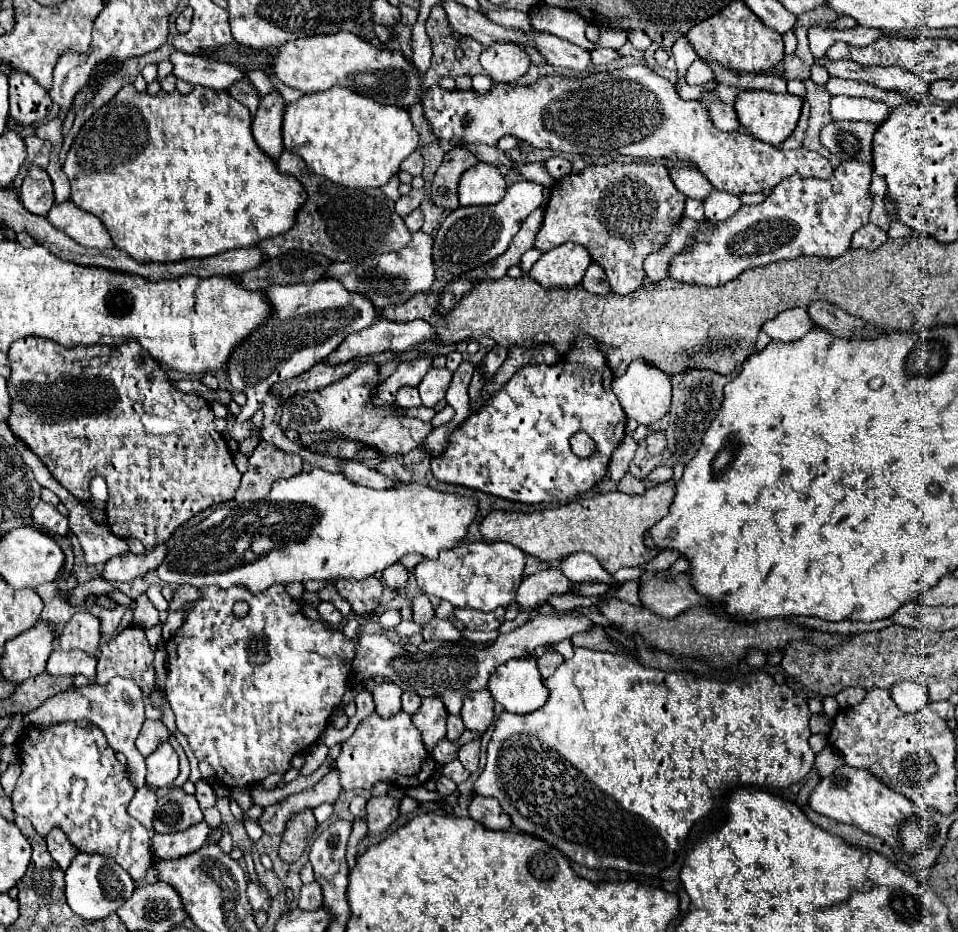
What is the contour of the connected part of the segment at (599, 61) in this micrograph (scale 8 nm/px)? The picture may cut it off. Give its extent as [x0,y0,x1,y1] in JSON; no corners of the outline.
[589,48,619,66]

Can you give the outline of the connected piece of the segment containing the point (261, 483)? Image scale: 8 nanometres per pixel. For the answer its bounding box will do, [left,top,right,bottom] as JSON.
[235,440,301,502]

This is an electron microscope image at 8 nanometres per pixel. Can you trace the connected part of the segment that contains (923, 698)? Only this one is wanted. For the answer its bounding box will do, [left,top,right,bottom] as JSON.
[889,682,929,712]

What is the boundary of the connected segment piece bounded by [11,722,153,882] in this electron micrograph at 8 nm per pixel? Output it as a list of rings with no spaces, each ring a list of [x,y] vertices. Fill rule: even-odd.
[[[75,722],[25,728],[17,740],[17,750],[21,762],[21,776],[11,794],[15,814],[25,816],[41,836],[47,836],[53,828],[61,828],[79,852],[107,856],[115,860],[135,882],[143,880],[147,870],[153,866],[153,856],[149,850],[149,832],[139,820],[131,818],[127,812],[135,788],[127,778],[127,768],[115,758],[111,746],[107,746],[103,732],[97,726],[81,728]]]

